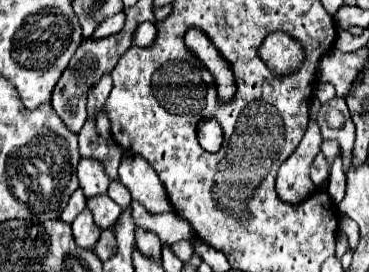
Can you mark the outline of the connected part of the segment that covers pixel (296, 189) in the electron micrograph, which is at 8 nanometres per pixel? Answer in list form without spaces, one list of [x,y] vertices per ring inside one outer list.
[[[317,121],[309,123],[309,129],[299,143],[299,147],[283,161],[277,173],[277,195],[285,203],[299,203],[305,201],[313,191],[315,185],[309,179],[309,165],[319,151],[321,133]]]

